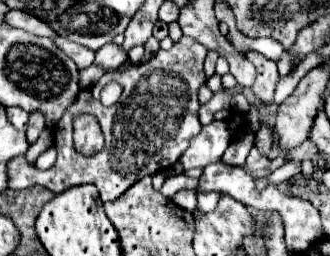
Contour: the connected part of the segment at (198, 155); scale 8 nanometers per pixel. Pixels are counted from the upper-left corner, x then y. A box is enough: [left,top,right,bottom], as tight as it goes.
[180,114,242,170]

